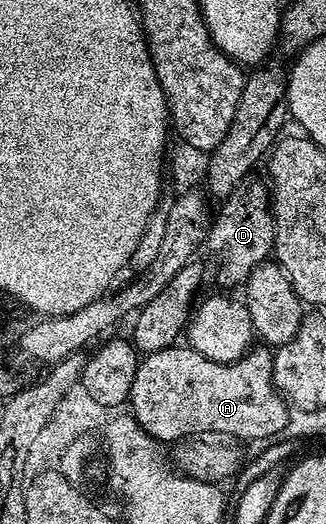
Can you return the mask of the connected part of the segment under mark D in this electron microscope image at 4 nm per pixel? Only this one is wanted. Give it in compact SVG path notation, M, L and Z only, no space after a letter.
M253 177L242 179L242 185L238 186L227 196L221 199L216 217L211 221L209 236L206 241L207 249L218 256L218 267L214 270L214 278L222 286L241 287L253 272L254 267L267 261L274 248L274 207L268 204L268 186L265 181L253 182Z

